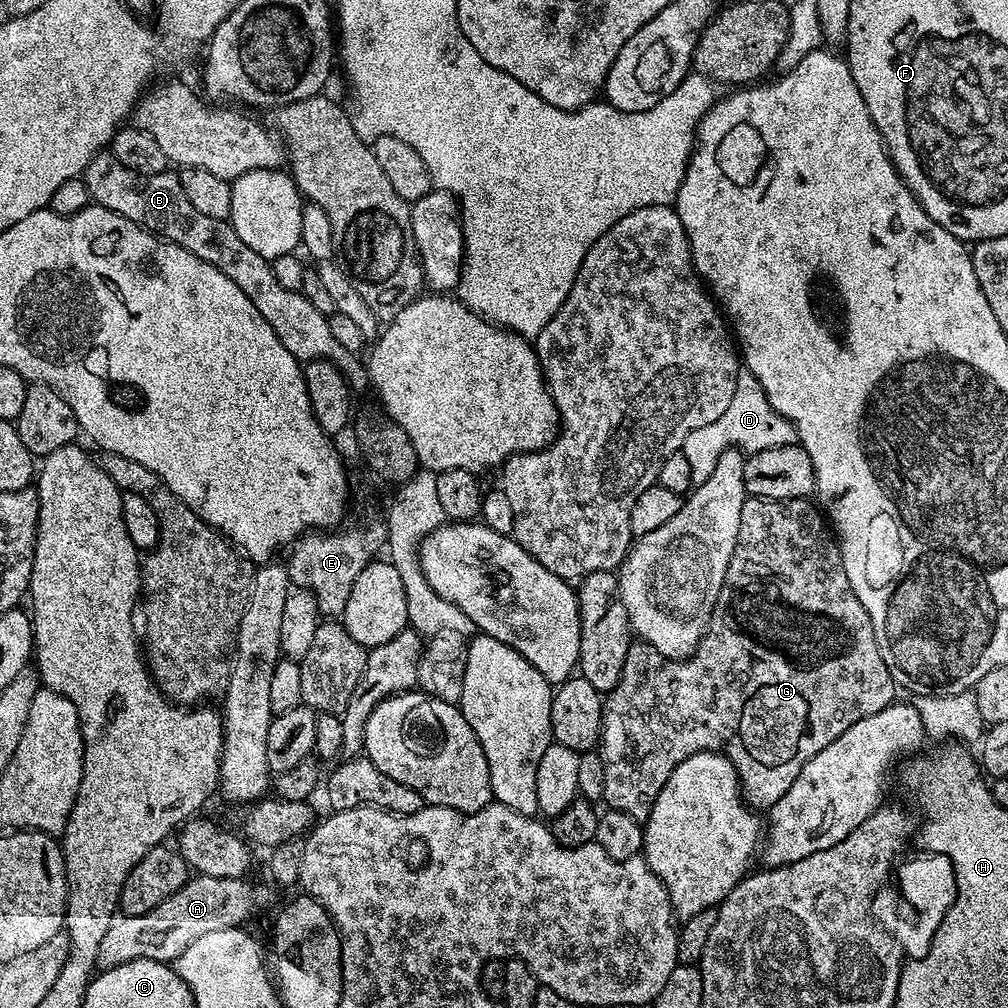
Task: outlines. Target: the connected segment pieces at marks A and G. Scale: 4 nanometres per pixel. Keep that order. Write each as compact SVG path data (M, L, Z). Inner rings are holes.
M193 875L182 888L166 898L154 910L137 916L117 915L102 946L98 946L97 969L122 966L135 960L157 960L163 964L175 962L202 934L214 930L230 930L247 925L251 916L256 916L272 900L272 892L264 884L251 884L248 878L210 878Z
M754 496L745 499L740 511L738 542L734 546L734 554L730 558L730 566L726 570L726 578L722 582L722 590L716 599L708 628L695 652L687 658L673 658L664 656L654 650L654 646L643 642L634 642L628 647L620 680L604 700L604 730L600 733L598 745L605 764L603 803L608 808L622 810L630 814L630 818L643 822L648 819L662 786L666 786L666 778L670 778L678 762L699 752L723 750L734 766L736 775L740 777L740 795L744 797L745 804L753 810L767 810L774 802L778 802L778 798L782 798L782 794L786 794L786 790L790 790L802 766L806 766L806 762L810 762L810 758L814 758L818 750L826 750L826 746L830 746L830 742L834 742L834 738L838 738L842 730L850 730L854 722L870 714L878 714L878 710L893 703L897 699L896 692L898 693L896 679L892 677L890 670L886 670L882 654L878 654L878 642L874 638L874 626L870 626L870 614L866 614L866 606L858 602L858 594L854 594L850 578L846 578L846 566L842 562L840 546L825 513L808 498L763 500L760 496Z

